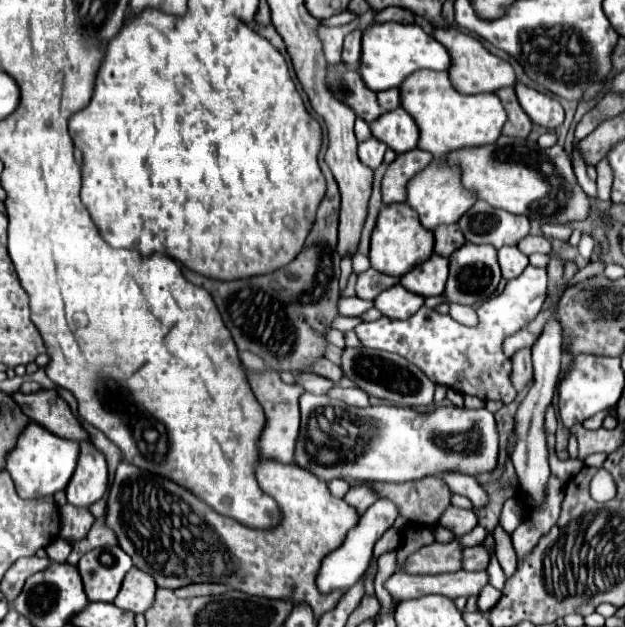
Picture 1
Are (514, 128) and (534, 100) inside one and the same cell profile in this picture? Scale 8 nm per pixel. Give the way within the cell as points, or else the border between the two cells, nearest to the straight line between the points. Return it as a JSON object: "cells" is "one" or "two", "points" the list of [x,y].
{"cells":"two","points":[[514,86],[517,99],[523,111],[529,115],[534,124]]}

